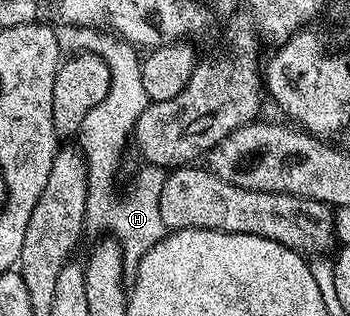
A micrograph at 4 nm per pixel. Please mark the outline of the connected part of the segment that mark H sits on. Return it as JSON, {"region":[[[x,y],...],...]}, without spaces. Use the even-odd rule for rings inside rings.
{"region":[[[63,25],[58,28],[59,46],[67,53],[91,52],[99,55],[109,65],[111,74],[111,84],[109,93],[105,95],[105,101],[89,111],[89,117],[81,125],[77,136],[77,146],[83,153],[83,160],[87,162],[87,204],[85,205],[86,230],[103,231],[110,238],[118,239],[119,248],[123,250],[124,272],[134,273],[139,268],[143,254],[149,249],[153,249],[155,243],[159,243],[163,236],[168,234],[167,226],[161,221],[161,185],[165,178],[164,168],[150,165],[140,166],[139,176],[131,183],[131,188],[123,196],[115,195],[115,178],[119,175],[119,162],[123,159],[123,150],[127,143],[132,142],[135,126],[141,117],[141,113],[149,102],[145,93],[145,85],[141,85],[141,62],[140,54],[130,43],[124,42],[118,35],[112,35],[105,31],[100,31],[98,27],[73,27]]]}

